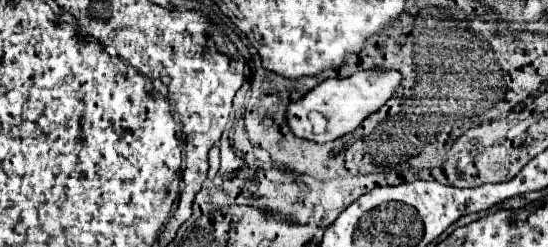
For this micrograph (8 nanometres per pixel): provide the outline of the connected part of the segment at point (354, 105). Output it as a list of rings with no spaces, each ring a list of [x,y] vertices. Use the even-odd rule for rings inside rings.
[[[370,69],[370,71],[358,71],[346,79],[328,79],[288,107],[290,129],[296,137],[310,139],[316,143],[334,141],[354,131],[368,115],[378,111],[394,95],[402,79],[404,79],[402,73],[394,69],[392,71]]]

